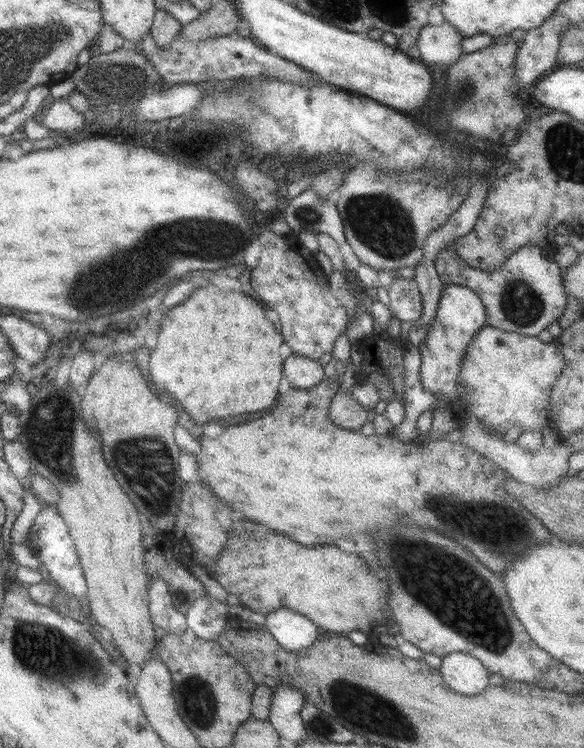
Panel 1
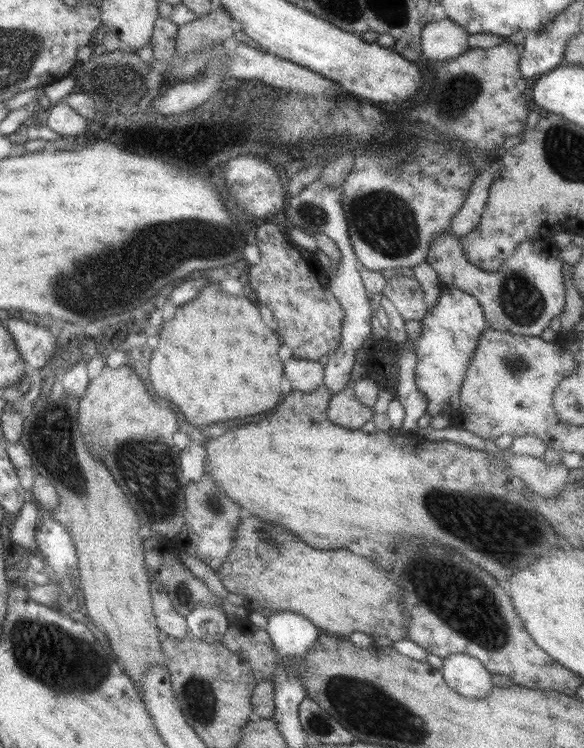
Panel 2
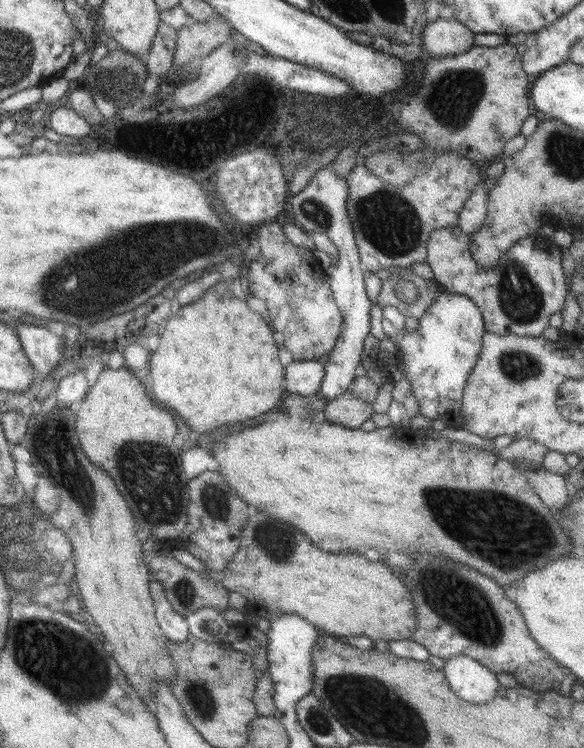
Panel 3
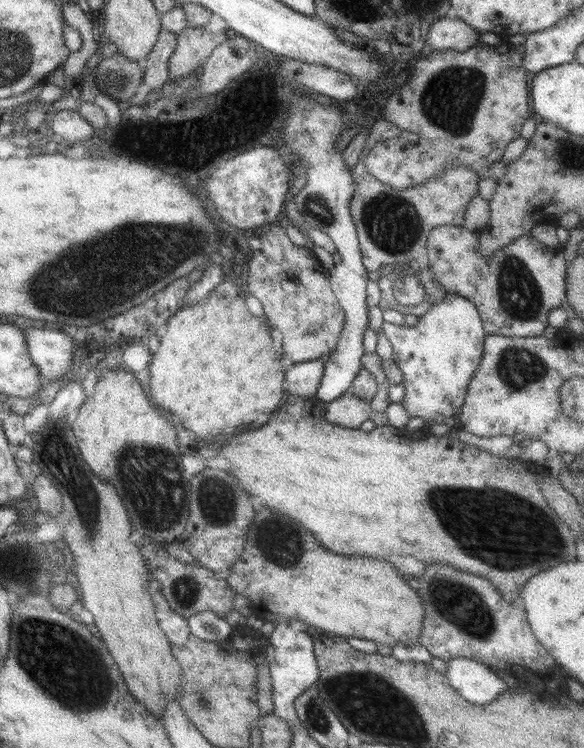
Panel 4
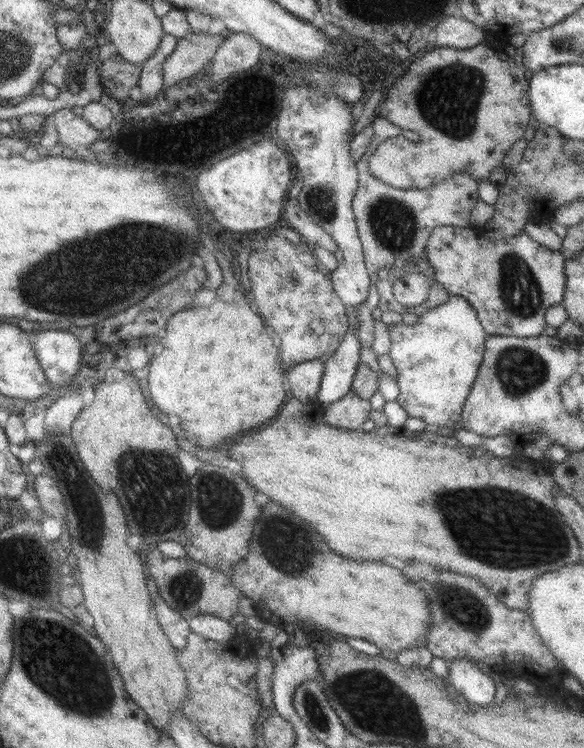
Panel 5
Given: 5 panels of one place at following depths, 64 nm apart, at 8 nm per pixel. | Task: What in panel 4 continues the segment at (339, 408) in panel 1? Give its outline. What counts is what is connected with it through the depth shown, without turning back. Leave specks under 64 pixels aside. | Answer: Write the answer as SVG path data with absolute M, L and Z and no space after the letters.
M347 390L339 398L324 403L324 419L334 425L358 429L369 419L369 403L357 398Z

